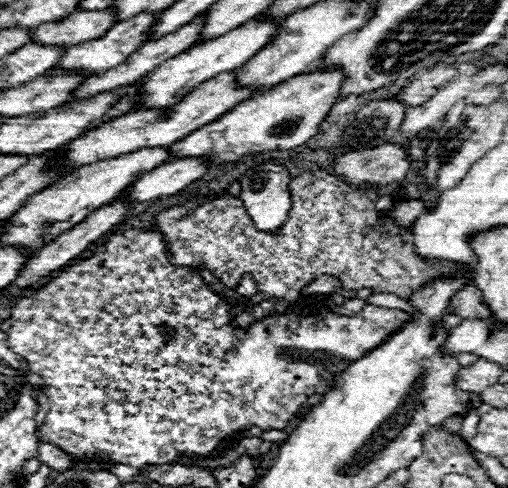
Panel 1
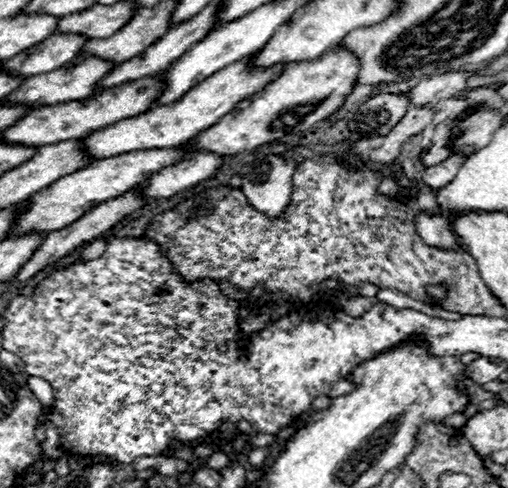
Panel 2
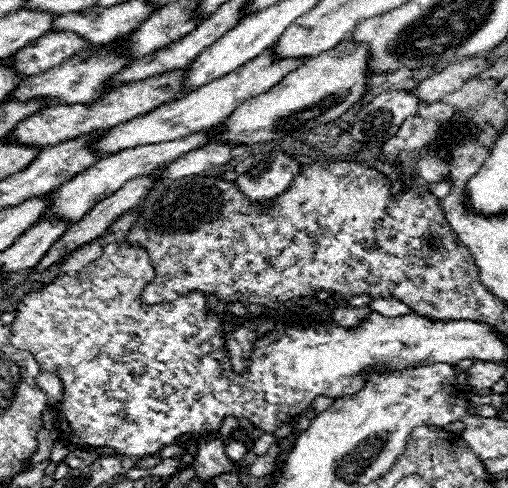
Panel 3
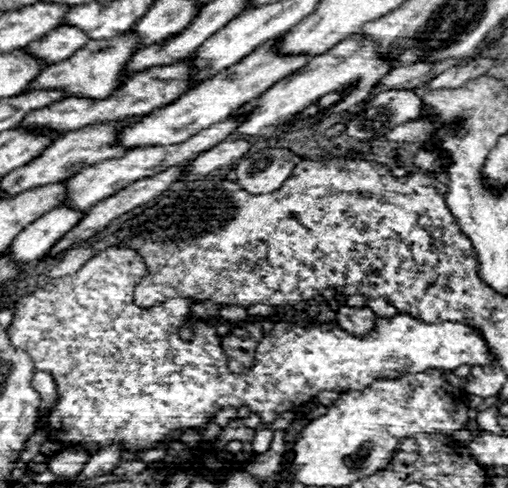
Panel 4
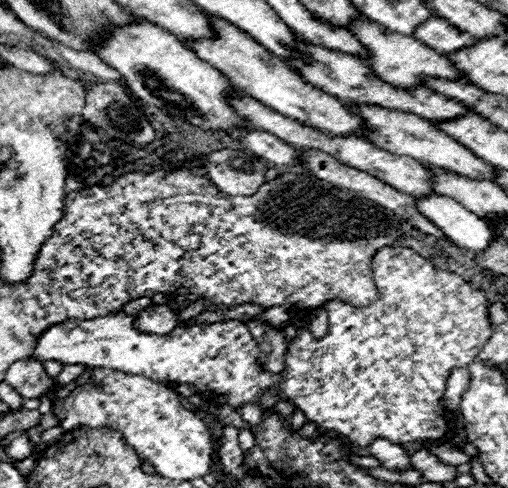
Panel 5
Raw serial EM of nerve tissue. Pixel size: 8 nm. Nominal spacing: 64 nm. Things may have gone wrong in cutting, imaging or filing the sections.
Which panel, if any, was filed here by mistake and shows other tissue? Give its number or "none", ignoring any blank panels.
none

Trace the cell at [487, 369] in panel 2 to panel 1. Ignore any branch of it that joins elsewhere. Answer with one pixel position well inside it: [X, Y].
[474, 379]

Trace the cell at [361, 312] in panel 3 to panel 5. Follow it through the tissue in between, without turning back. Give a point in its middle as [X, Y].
[160, 319]

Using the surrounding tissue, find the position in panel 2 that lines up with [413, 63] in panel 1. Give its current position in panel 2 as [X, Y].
[415, 70]

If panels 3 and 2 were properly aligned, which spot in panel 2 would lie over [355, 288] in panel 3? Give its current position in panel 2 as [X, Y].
[362, 279]

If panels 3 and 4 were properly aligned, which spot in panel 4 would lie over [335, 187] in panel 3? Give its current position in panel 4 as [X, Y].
[327, 182]

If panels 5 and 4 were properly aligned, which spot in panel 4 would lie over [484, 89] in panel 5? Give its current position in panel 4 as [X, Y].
[25, 92]

